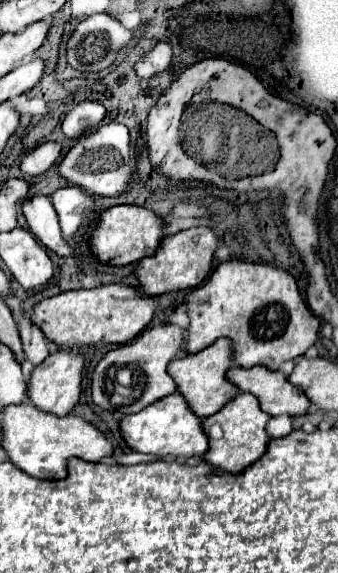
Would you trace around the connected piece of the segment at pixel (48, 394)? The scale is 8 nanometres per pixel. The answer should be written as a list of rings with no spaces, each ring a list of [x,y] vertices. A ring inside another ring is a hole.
[[[60,349],[50,353],[40,365],[34,367],[30,377],[30,403],[46,413],[54,413],[58,417],[68,415],[80,399],[82,393],[82,371],[84,371],[84,355]]]

